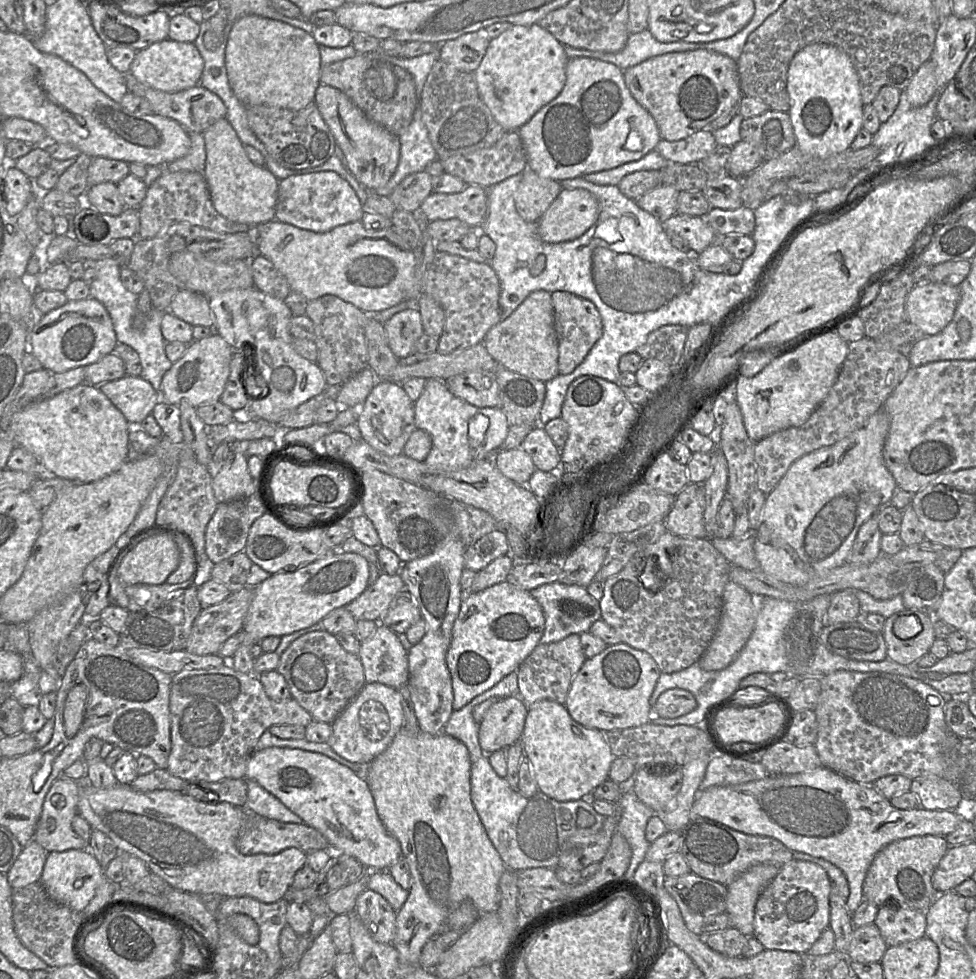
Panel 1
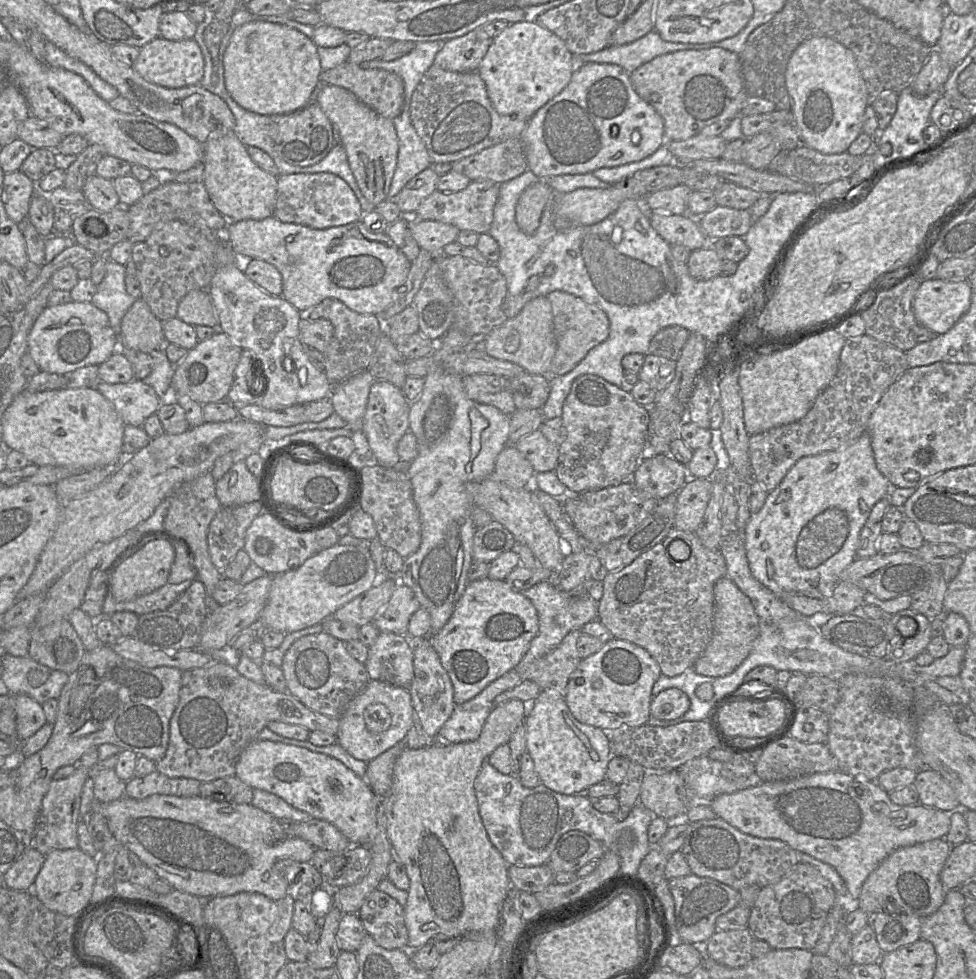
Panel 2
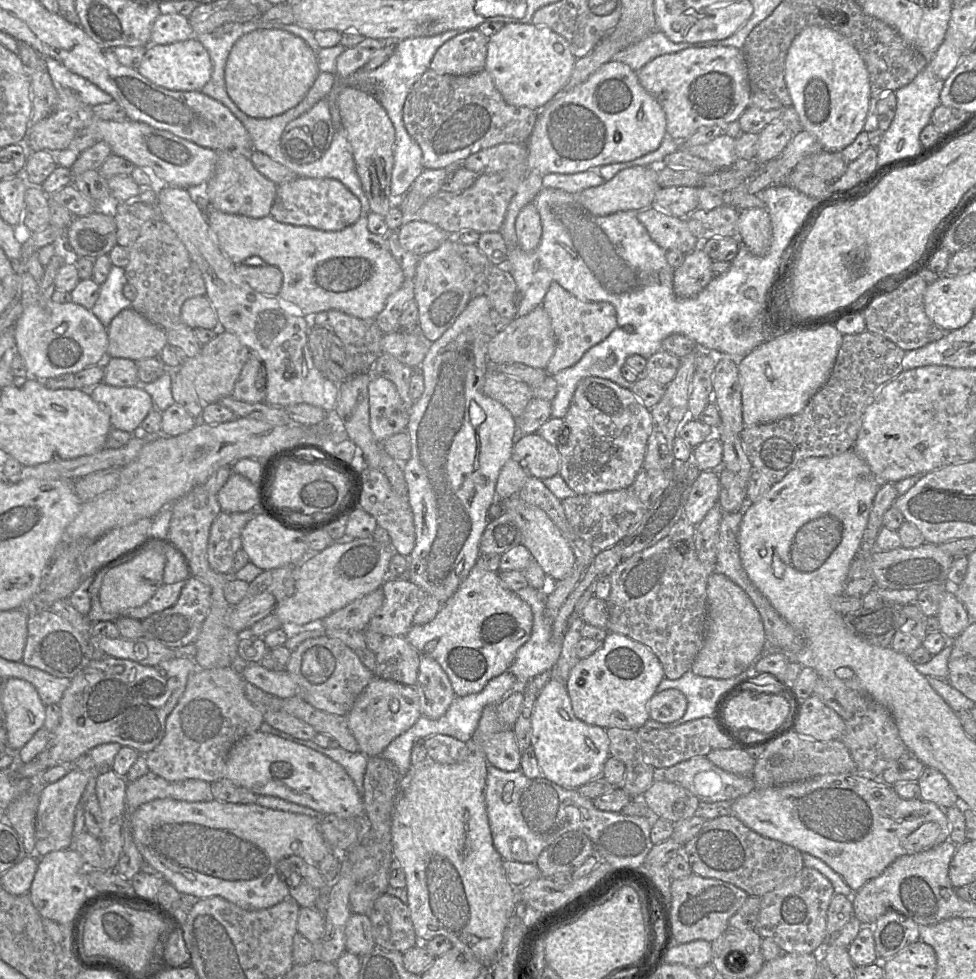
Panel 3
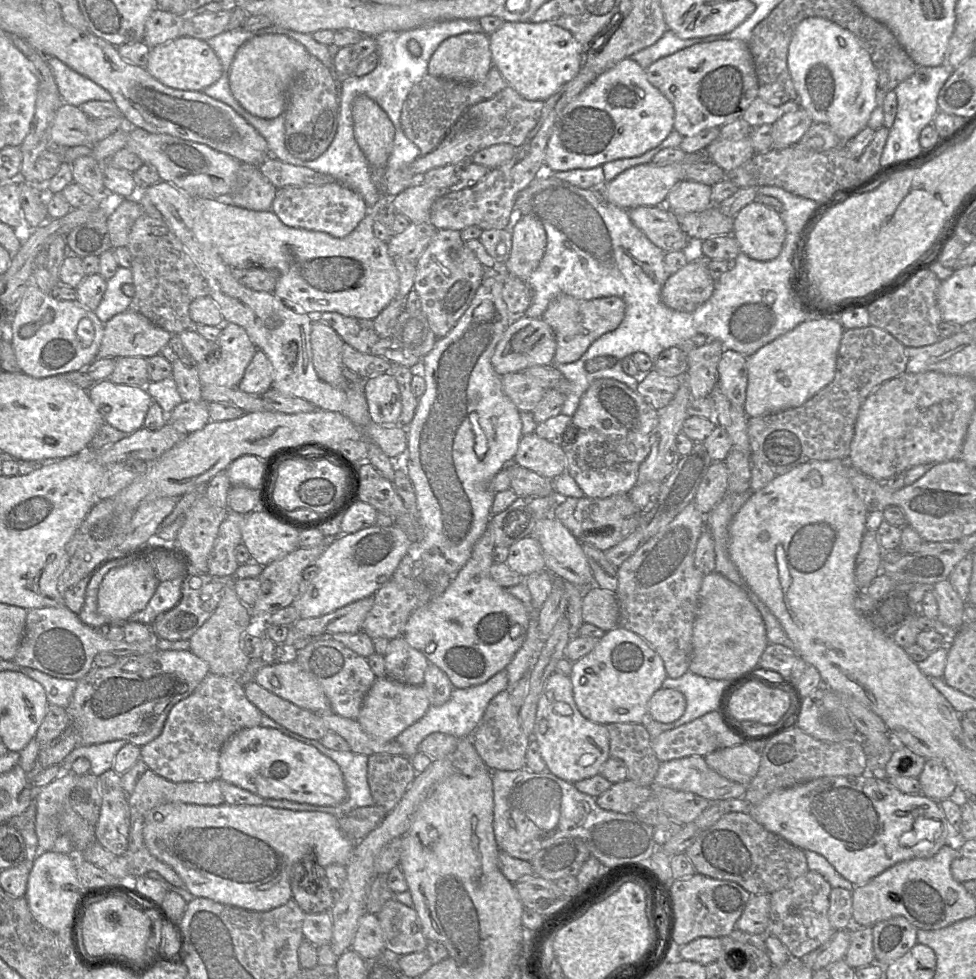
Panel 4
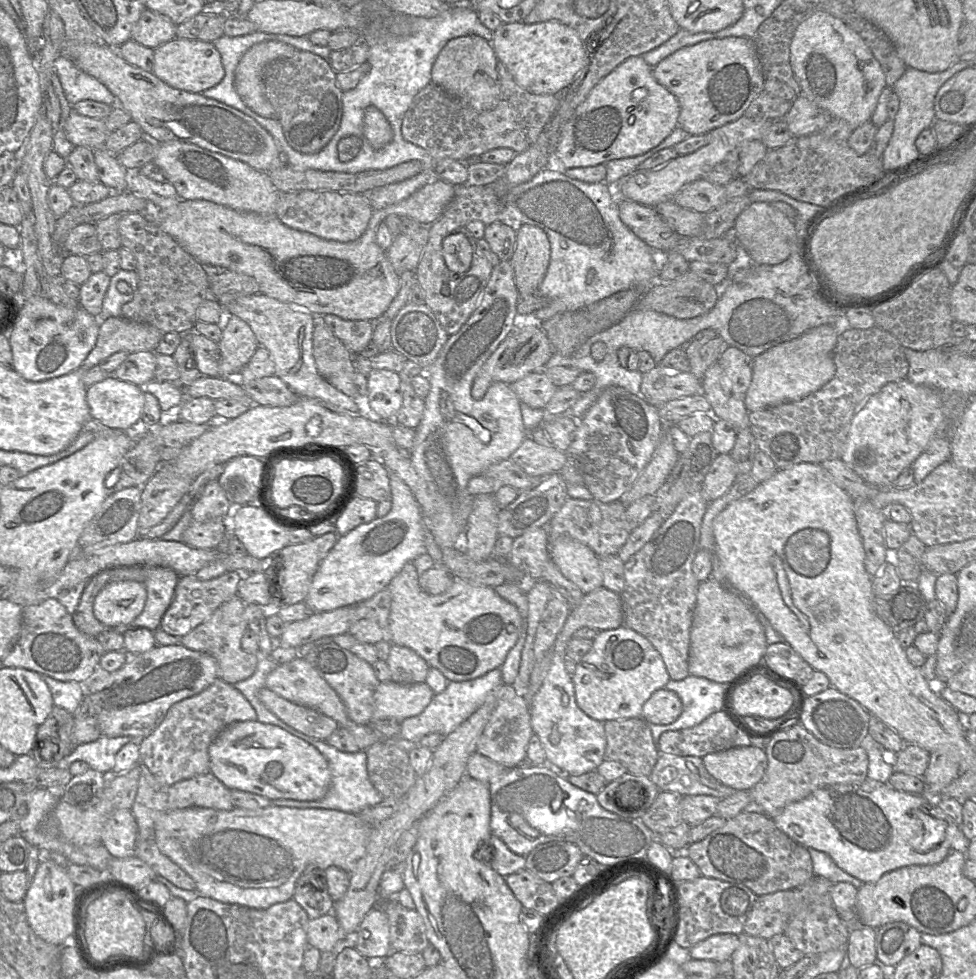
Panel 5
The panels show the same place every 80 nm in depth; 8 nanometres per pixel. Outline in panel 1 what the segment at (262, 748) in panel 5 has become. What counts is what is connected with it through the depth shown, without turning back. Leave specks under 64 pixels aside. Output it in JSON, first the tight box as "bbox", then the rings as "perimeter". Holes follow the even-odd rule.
{"bbox":[245,747,403,871],"perimeter":[[[269,747],[251,754],[245,778],[259,783],[298,815],[304,824],[319,831],[336,852],[356,858],[369,871],[388,871],[400,858],[403,858],[399,842],[387,832],[378,816],[365,778],[337,761],[320,753],[301,749]]]}

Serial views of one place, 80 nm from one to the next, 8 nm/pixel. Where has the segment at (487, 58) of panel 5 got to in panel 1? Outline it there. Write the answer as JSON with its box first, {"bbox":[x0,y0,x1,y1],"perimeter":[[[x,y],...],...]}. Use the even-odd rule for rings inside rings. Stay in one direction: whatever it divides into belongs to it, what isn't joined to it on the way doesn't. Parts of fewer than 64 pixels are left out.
{"bbox":[439,29,490,73],"perimeter":[[[486,29],[466,33],[439,45],[439,59],[459,71],[474,73],[486,54],[490,40]]]}

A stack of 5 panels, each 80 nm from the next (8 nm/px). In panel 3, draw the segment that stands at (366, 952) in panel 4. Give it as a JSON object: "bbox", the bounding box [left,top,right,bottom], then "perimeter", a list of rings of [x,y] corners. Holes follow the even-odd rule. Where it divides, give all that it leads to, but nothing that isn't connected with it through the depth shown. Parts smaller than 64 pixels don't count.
{"bbox":[345,914,376,957],"perimeter":[[[351,914],[346,923],[345,937],[346,950],[359,957],[369,953],[376,945],[372,924],[366,914]]]}

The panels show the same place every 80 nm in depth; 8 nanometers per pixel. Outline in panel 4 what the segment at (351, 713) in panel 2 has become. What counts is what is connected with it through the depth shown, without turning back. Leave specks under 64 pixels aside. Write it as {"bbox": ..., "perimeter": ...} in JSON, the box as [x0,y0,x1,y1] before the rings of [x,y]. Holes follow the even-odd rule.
{"bbox":[356,677,430,740],"perimeter":[[[378,677],[366,694],[356,720],[370,736],[379,740],[394,740],[418,721],[429,707],[430,701],[422,685],[408,685],[388,677]]]}

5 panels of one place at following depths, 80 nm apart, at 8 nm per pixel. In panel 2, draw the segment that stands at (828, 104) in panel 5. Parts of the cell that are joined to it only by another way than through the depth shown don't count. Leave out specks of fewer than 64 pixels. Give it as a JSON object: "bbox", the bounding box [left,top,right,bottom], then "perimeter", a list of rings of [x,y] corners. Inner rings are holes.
{"bbox":[785,37,868,154],"perimeter":[[[812,37],[802,42],[791,55],[785,71],[785,83],[792,100],[801,145],[822,154],[848,150],[863,131],[868,105],[867,87],[853,53],[828,37]]]}

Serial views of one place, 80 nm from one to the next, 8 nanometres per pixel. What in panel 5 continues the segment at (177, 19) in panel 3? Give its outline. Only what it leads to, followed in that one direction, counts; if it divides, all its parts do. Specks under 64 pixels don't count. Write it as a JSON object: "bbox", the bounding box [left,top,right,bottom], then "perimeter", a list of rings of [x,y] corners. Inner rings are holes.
{"bbox":[131,9,177,49],"perimeter":[[[145,9],[133,28],[131,40],[144,47],[156,49],[176,38],[176,28],[177,25],[167,16]]]}

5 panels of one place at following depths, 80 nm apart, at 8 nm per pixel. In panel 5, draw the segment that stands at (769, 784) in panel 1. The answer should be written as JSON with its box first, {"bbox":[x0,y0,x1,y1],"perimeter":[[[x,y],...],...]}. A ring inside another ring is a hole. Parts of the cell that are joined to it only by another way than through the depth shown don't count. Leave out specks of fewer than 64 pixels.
{"bbox":[772,778,956,883],"perimeter":[[[866,778],[862,782],[833,784],[817,789],[804,799],[787,805],[780,814],[773,817],[772,819],[775,822],[776,826],[793,841],[806,848],[813,848],[815,850],[828,854],[836,863],[836,865],[844,870],[846,873],[852,875],[863,883],[873,883],[876,882],[883,874],[901,867],[909,865],[934,865],[940,863],[940,855],[939,853],[936,853],[936,848],[922,848],[924,845],[923,836],[925,834],[925,829],[921,820],[917,816],[917,810],[928,814],[936,819],[942,820],[946,822],[946,824],[956,824],[945,812],[943,812],[943,810],[938,807],[938,805],[936,804],[936,800],[934,800],[927,794],[911,794],[907,792],[902,792],[892,788],[886,782],[880,782],[868,778]]]}

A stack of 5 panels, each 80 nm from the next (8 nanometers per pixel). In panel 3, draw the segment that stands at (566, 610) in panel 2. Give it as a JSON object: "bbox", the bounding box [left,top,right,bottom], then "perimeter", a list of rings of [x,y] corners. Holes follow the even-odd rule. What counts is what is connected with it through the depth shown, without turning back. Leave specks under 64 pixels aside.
{"bbox":[508,586,562,686],"perimeter":[[[530,586],[522,588],[515,593],[530,606],[533,614],[531,636],[519,648],[513,663],[508,669],[518,680],[519,686],[526,685],[534,676],[540,675],[543,672],[550,672],[560,656],[562,643],[556,642],[552,636],[552,621],[546,617],[545,611],[545,593]]]}

